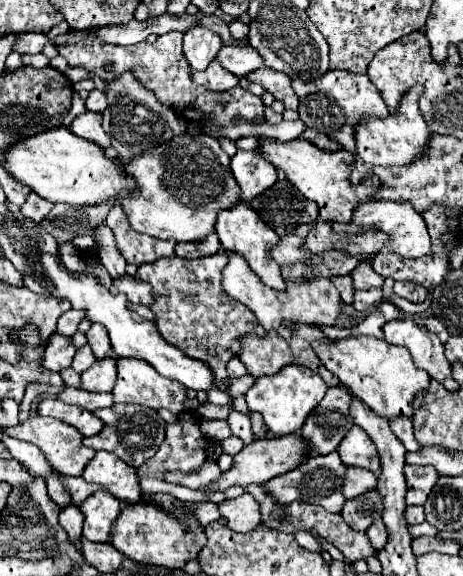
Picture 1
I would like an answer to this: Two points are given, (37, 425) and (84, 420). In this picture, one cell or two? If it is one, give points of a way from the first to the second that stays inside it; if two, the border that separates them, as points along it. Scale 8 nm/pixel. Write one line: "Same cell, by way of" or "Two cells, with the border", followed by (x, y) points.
Two cells, with the border (38, 415), (53, 417), (71, 424), (71, 426), (77, 428), (86, 437)

